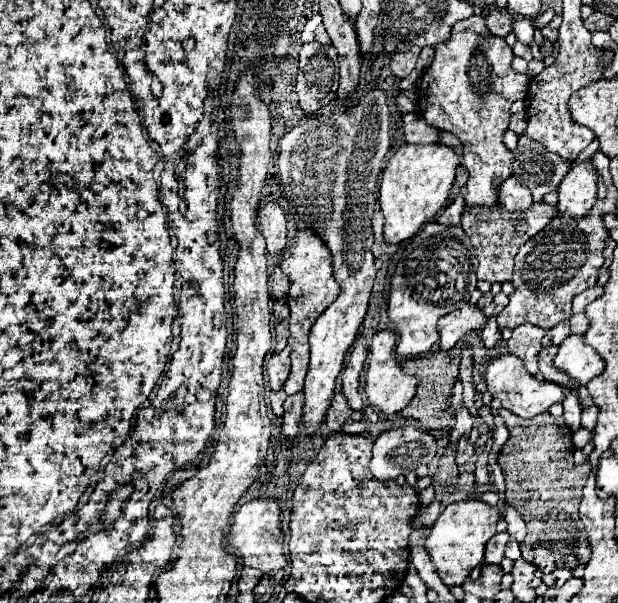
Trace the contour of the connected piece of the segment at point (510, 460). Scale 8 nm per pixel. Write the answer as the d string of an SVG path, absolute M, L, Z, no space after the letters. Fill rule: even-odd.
M501 408L499 416L509 428L509 440L503 444L497 462L505 474L507 504L511 504L527 524L527 536L519 544L523 558L535 564L543 574L551 574L555 568L573 570L583 566L591 552L585 526L579 518L579 502L591 468L573 462L573 450L567 446L573 444L571 430L563 428L563 418L553 418L549 412L523 420Z

